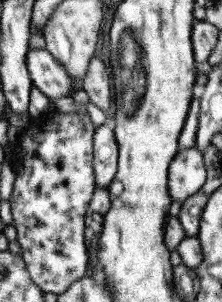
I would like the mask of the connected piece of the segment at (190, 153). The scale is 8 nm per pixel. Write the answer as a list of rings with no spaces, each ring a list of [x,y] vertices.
[[[194,146],[179,149],[169,162],[167,193],[172,201],[181,204],[204,184],[205,178],[206,169],[200,151]]]

